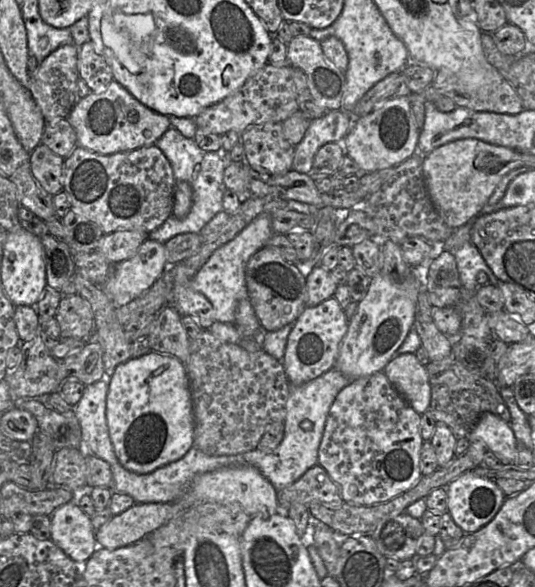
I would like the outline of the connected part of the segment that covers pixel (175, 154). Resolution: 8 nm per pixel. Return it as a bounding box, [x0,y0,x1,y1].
[149,127,229,243]

